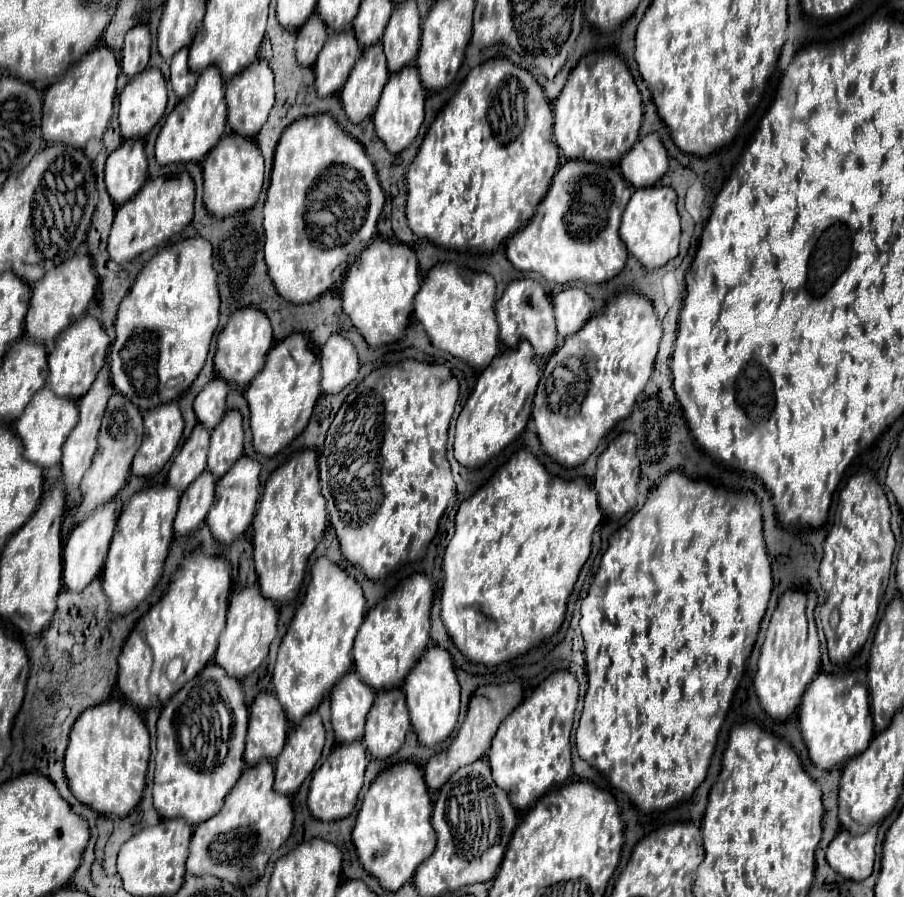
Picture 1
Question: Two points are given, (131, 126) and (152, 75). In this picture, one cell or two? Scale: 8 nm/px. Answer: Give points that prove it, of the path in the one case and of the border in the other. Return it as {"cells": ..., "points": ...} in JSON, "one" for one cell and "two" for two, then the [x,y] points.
{"cells":"one","points":[[139,117],[136,100]]}

